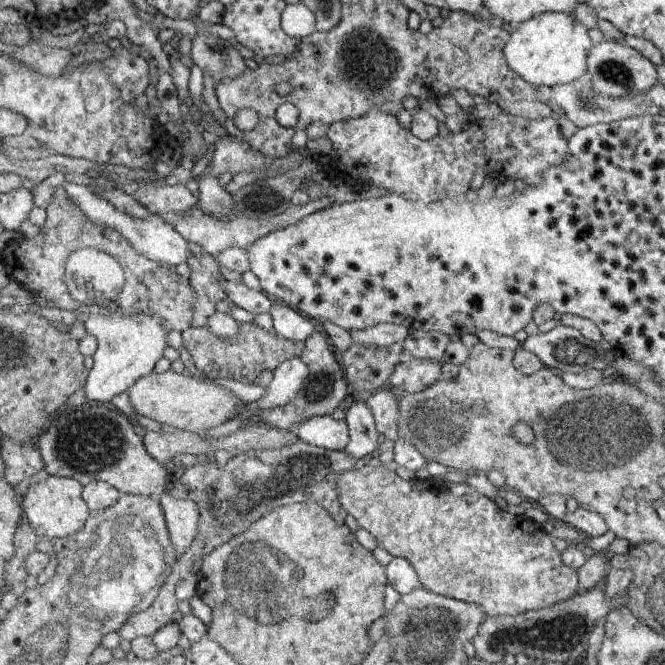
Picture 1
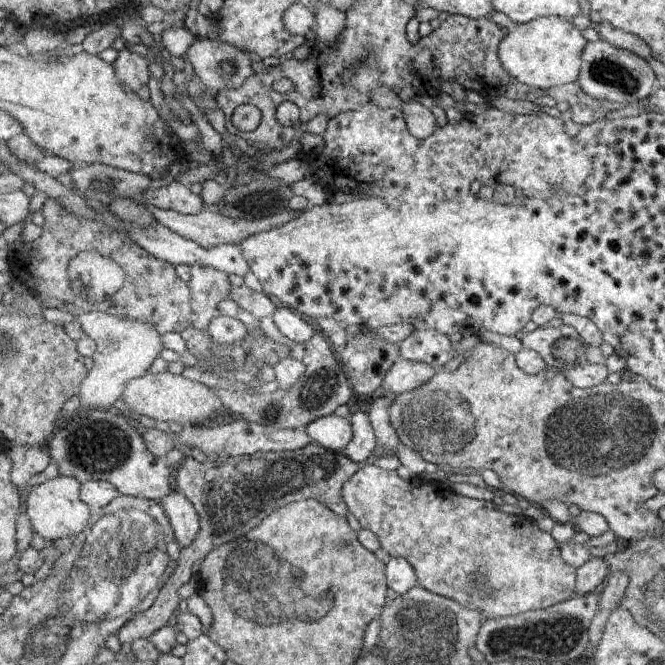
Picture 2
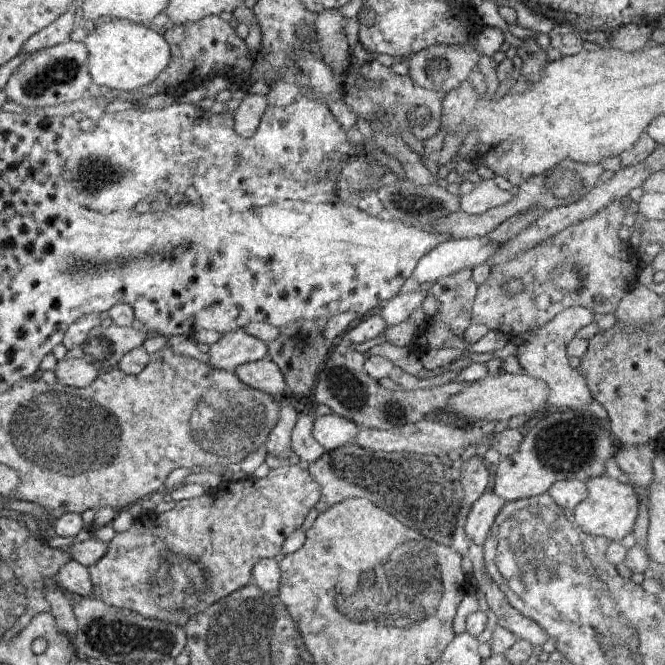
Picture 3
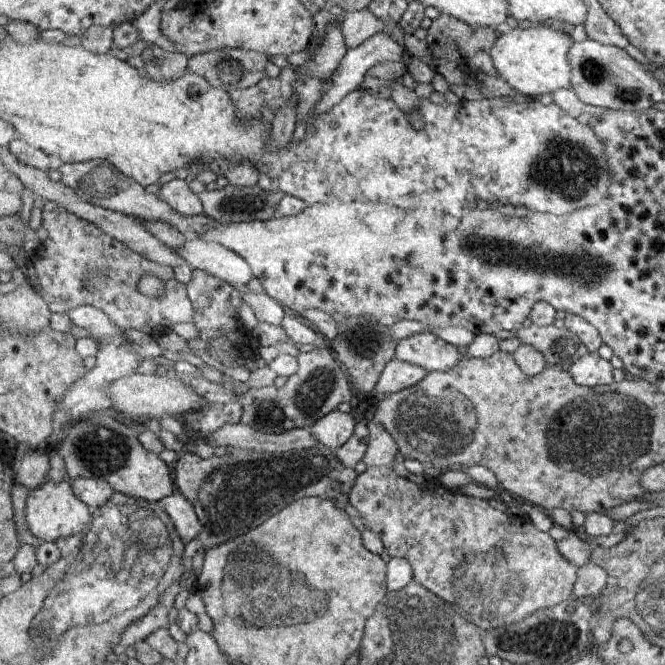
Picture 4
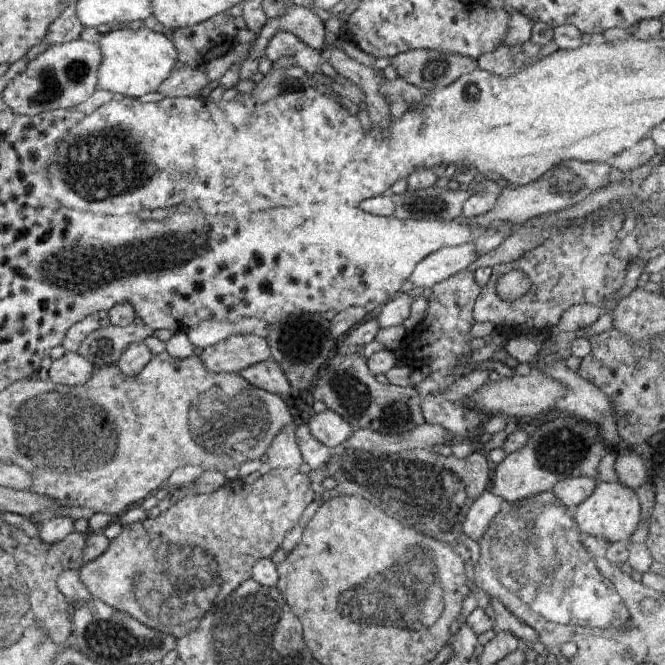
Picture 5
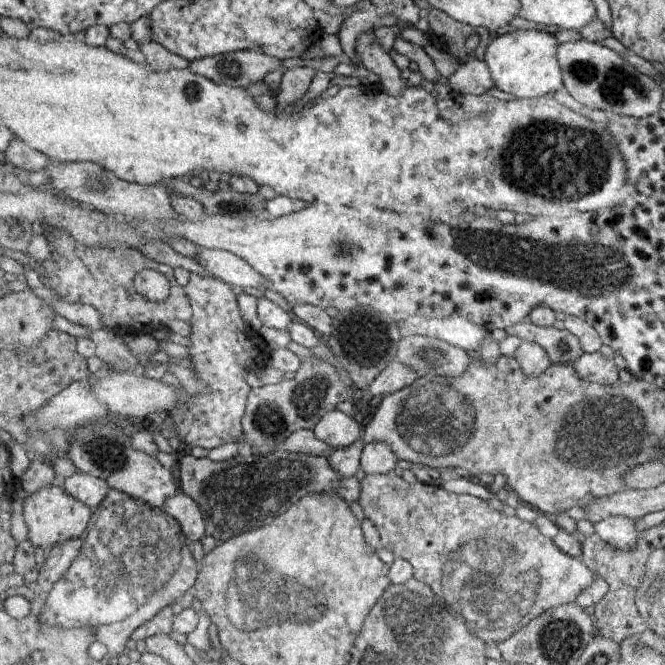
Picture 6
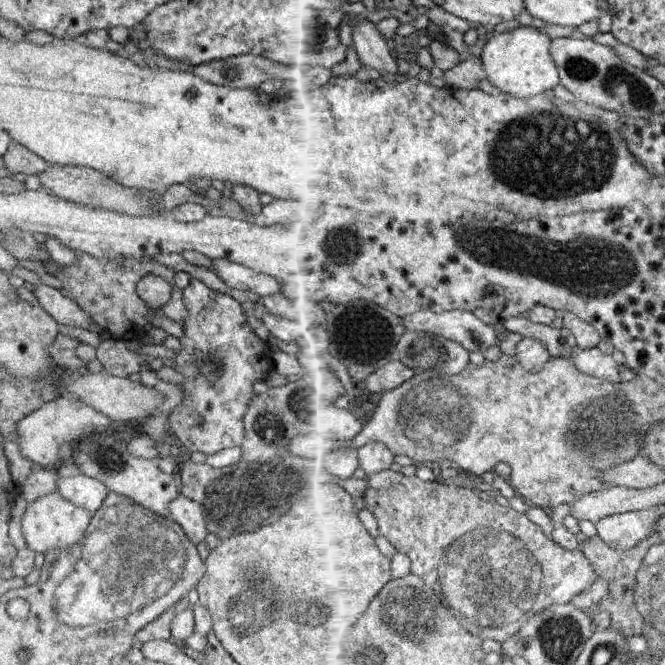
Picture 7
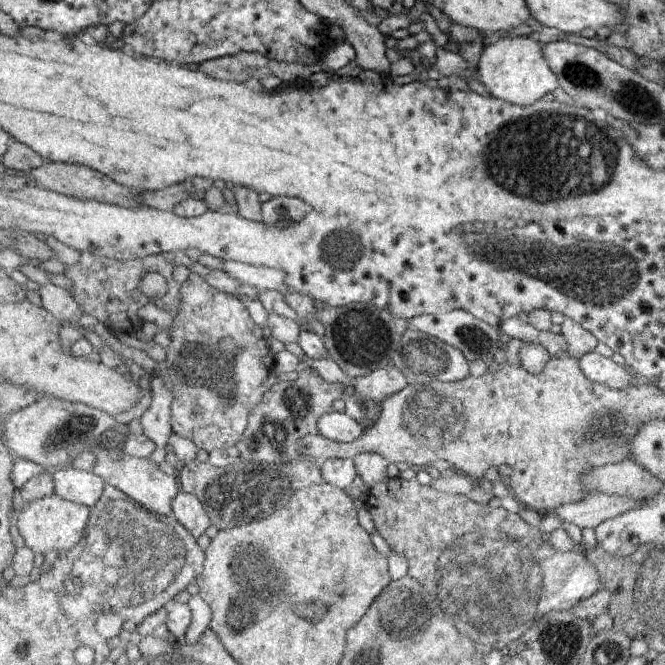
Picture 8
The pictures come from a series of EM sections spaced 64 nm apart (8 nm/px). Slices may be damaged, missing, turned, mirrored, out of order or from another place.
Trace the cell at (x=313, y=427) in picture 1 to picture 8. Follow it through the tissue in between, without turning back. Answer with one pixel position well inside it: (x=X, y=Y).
(x=338, y=426)

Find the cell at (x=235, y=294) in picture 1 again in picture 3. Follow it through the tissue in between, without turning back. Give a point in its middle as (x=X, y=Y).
(x=400, y=308)

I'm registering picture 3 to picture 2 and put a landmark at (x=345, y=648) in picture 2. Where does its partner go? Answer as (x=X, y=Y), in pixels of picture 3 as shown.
(x=319, y=648)

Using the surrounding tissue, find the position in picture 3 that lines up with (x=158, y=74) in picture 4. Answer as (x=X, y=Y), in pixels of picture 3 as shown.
(x=506, y=74)

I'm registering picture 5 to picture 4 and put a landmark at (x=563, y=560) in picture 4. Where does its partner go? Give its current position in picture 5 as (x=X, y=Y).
(x=101, y=560)

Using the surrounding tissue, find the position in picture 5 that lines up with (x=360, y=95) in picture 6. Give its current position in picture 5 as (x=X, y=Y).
(x=304, y=95)

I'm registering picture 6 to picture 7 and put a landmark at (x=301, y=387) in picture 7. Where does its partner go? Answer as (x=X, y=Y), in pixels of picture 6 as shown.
(x=299, y=383)

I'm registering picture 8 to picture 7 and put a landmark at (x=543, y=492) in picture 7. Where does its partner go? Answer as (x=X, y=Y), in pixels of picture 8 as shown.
(x=543, y=496)

